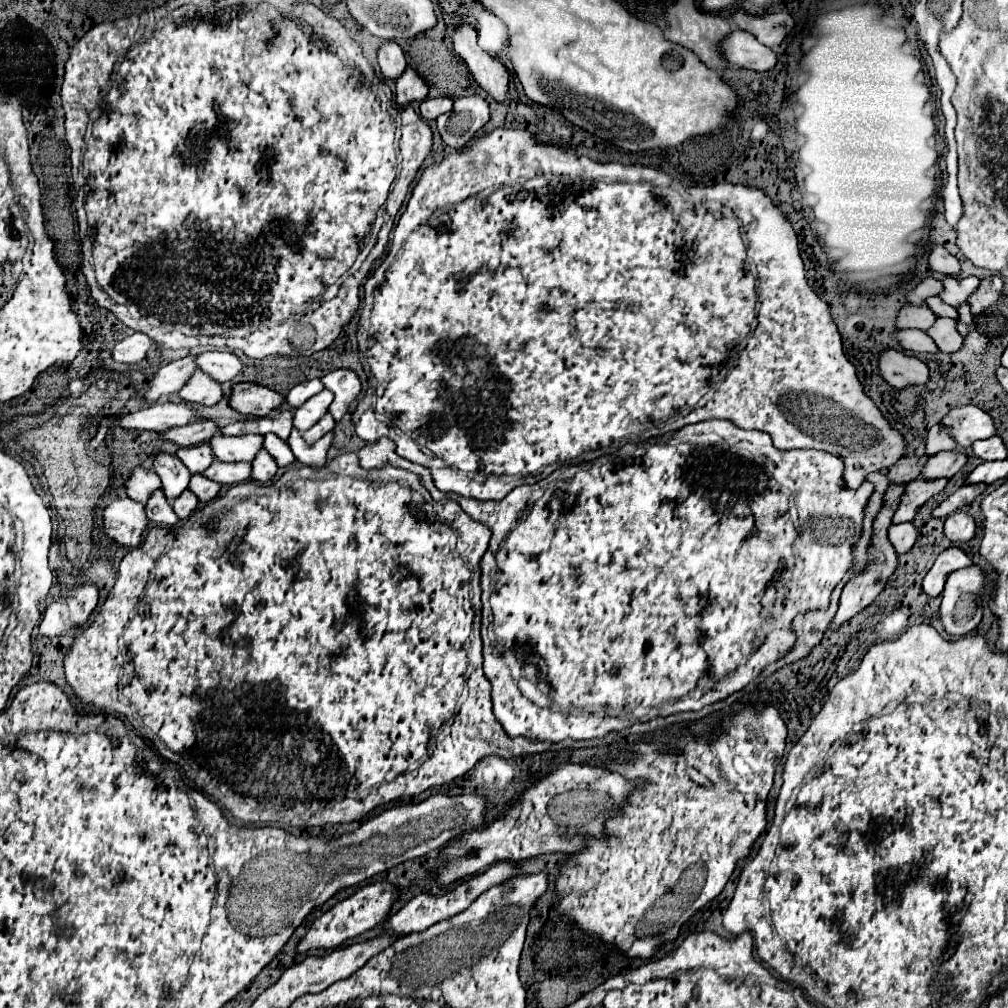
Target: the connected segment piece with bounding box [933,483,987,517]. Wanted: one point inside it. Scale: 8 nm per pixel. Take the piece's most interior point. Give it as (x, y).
(967, 493)

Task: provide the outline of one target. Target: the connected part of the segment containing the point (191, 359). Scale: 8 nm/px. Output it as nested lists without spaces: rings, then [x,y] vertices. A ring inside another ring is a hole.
[[[187,355],[183,359],[171,361],[165,367],[161,367],[153,379],[151,379],[151,387],[145,393],[147,401],[157,401],[163,397],[169,397],[173,393],[179,393],[179,389],[193,377],[193,373],[199,371],[197,363],[195,363],[195,355]]]

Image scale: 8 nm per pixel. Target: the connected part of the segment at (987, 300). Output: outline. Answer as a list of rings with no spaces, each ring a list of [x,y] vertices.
[[[987,277],[981,281],[981,287],[979,287],[979,293],[975,293],[975,297],[971,297],[969,305],[973,307],[971,311],[975,315],[981,315],[985,313],[989,307],[997,305],[999,299],[1001,299],[1001,291],[1003,291],[1003,279],[1001,277]]]

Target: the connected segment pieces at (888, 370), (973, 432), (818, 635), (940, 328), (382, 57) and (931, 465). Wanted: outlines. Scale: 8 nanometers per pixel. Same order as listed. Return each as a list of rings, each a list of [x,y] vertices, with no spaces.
[[[899,351],[881,353],[879,361],[881,375],[895,389],[907,389],[913,385],[925,385],[929,381],[929,367],[917,357],[903,355]]]
[[[975,405],[951,409],[941,423],[951,427],[951,435],[963,449],[971,447],[979,439],[989,439],[997,433],[993,417]]]
[[[841,581],[837,587],[835,587],[835,593],[831,595],[831,605],[827,611],[819,611],[819,613],[805,613],[805,615],[799,615],[795,619],[795,631],[797,631],[797,643],[795,643],[795,649],[789,653],[789,657],[785,657],[783,661],[779,661],[775,667],[781,669],[783,665],[787,663],[795,663],[803,657],[807,657],[807,653],[821,643],[829,623],[833,621],[835,613],[837,613],[837,607],[839,607],[839,597],[841,597],[841,591],[843,591],[843,583],[847,581]]]
[[[939,317],[939,321],[935,323],[935,329],[927,331],[933,341],[939,345],[939,349],[943,353],[955,353],[963,347],[963,335],[957,331],[957,321],[955,319],[945,319]]]
[[[383,43],[381,49],[379,49],[379,67],[381,67],[381,73],[385,79],[393,79],[397,81],[403,71],[407,69],[407,61],[405,61],[405,55],[401,51],[401,47],[397,43]]]
[[[943,451],[943,453],[929,457],[921,477],[925,477],[925,479],[947,477],[947,479],[951,479],[955,473],[959,473],[965,467],[965,463],[967,463],[967,455],[963,455],[959,451]]]

